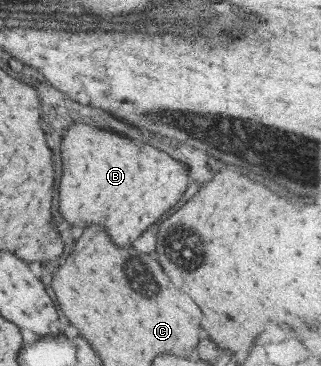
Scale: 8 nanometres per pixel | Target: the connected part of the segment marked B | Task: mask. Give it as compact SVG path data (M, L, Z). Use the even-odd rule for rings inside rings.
M73 125L71 129L67 129L61 143L61 153L63 153L63 177L59 181L61 215L65 217L67 223L77 227L87 227L91 223L103 225L111 219L109 237L117 247L129 247L135 239L139 239L145 229L157 223L159 217L163 217L169 209L173 209L181 201L189 185L190 173L187 164L175 161L165 151L159 151L147 143L125 139L91 125Z

